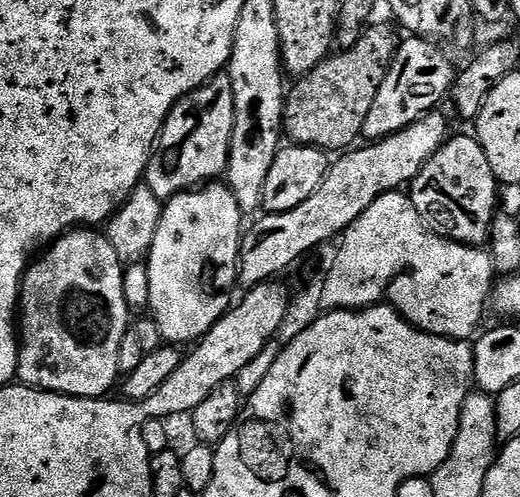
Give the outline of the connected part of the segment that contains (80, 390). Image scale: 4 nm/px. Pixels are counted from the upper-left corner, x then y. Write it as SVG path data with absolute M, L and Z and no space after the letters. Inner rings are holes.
M70 230L48 245L25 269L21 277L19 297L19 347L17 349L16 379L27 388L40 388L43 392L58 392L61 396L82 396L88 400L105 398L110 395L113 383L119 380L119 346L123 346L123 334L131 328L131 310L127 298L123 298L123 278L125 268L111 242L97 230Z

